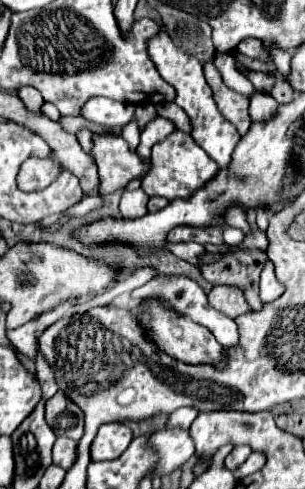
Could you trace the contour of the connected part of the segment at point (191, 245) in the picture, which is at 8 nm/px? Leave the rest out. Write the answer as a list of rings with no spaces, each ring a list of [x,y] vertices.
[[[166,239],[166,249],[168,249],[170,253],[174,253],[176,257],[180,257],[180,259],[184,259],[184,261],[188,261],[188,263],[200,267],[198,255],[204,253],[204,249],[198,249],[198,243],[196,243],[196,241],[188,241],[188,243],[172,243],[172,241]]]

